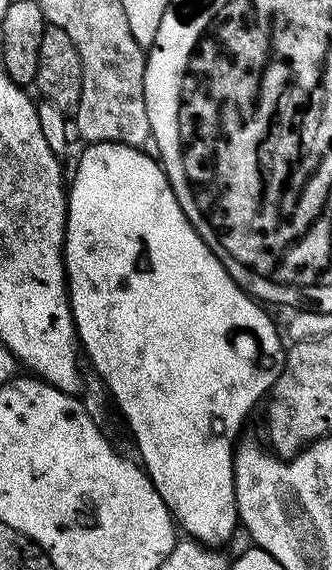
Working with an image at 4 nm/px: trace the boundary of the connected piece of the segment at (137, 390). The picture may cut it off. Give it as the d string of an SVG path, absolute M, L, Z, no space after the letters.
M95 142L85 147L82 159L74 170L74 182L68 186L66 203L66 241L64 243L64 261L66 263L66 285L70 296L70 311L74 317L74 330L78 333L81 353L94 365L96 373L102 377L108 393L114 397L138 450L142 453L140 465L143 470L153 471L154 461L158 458L156 485L164 504L170 510L170 516L179 527L187 530L191 539L207 546L221 547L234 534L234 526L239 525L236 496L233 484L233 460L238 433L250 414L250 409L261 403L273 391L276 380L282 374L286 363L287 347L283 335L278 335L278 326L270 319L269 309L255 300L220 264L220 260L204 244L188 216L180 208L174 195L172 184L157 157L149 158L145 149L125 146L119 142Z

